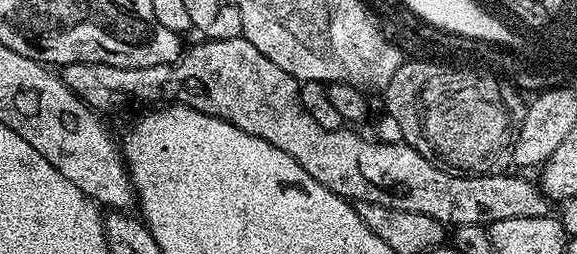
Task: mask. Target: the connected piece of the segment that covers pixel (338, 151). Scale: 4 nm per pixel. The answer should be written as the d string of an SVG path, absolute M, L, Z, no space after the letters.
M243 35L225 40L199 41L192 49L181 51L180 57L174 62L162 66L146 66L145 68L123 68L122 66L106 66L94 62L78 62L65 64L59 69L60 79L78 94L97 113L116 112L119 108L128 108L131 104L148 104L144 106L171 106L175 103L184 104L188 108L198 110L202 114L210 114L214 118L222 118L238 130L246 130L254 138L262 138L278 150L290 154L314 182L326 186L334 194L343 196L349 202L370 202L378 206L390 206L394 210L406 210L414 214L426 214L445 226L458 224L482 224L491 226L506 218L538 218L549 215L550 201L535 183L527 180L527 175L505 174L499 172L493 176L458 176L434 166L418 150L403 142L377 142L359 136L351 127L345 126L338 130L322 130L300 101L301 81L286 74L286 70L274 66L258 46L254 46Z

